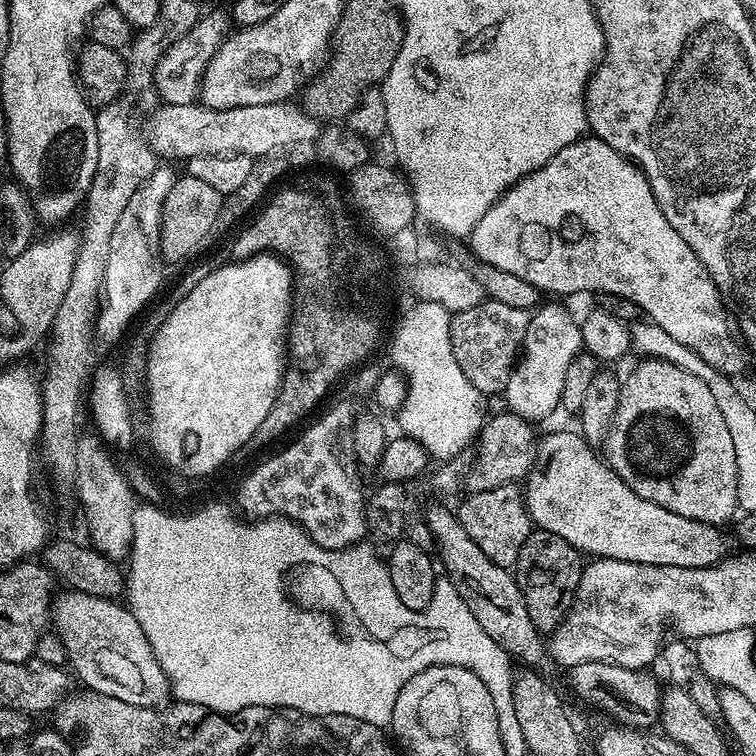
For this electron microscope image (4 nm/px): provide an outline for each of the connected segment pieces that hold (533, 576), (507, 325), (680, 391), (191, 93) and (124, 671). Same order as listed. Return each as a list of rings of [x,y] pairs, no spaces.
[[[533,530],[522,544],[514,565],[514,575],[522,590],[522,598],[526,602],[526,610],[541,634],[551,634],[564,620],[572,608],[580,590],[580,573],[582,556],[566,538],[558,538],[558,534],[550,534]]]
[[[489,299],[473,309],[453,315],[450,342],[454,346],[454,358],[458,358],[462,374],[470,378],[470,384],[480,393],[498,396],[511,384],[512,369],[516,367],[524,347],[529,317],[529,309],[506,306],[506,302]]]
[[[649,358],[641,359],[639,362],[641,364],[629,374],[628,381],[625,379],[621,383],[618,410],[614,410],[612,429],[608,431],[602,445],[603,459],[606,461],[608,467],[615,470],[618,478],[622,478],[622,482],[626,482],[626,486],[630,486],[630,490],[634,490],[634,494],[646,498],[646,502],[654,502],[658,506],[666,506],[666,510],[674,510],[674,514],[682,514],[682,518],[690,518],[694,522],[706,522],[707,524],[724,526],[724,523],[728,519],[731,521],[738,512],[736,498],[738,478],[736,477],[733,439],[730,438],[726,419],[722,416],[722,412],[710,392],[710,387],[702,378],[695,377],[694,374],[687,373],[686,370],[682,370],[670,362]]]
[[[227,11],[212,12],[201,15],[195,26],[191,28],[177,44],[172,44],[162,54],[162,58],[156,64],[156,69],[152,75],[152,81],[156,83],[156,95],[165,104],[195,104],[200,94],[200,83],[204,77],[204,71],[208,63],[214,58],[214,54],[219,50],[221,44],[224,43],[229,35],[228,20],[230,24],[230,16]]]
[[[62,592],[52,601],[50,624],[65,644],[75,679],[85,689],[130,702],[130,706],[161,707],[169,699],[170,685],[132,609],[115,599]]]

